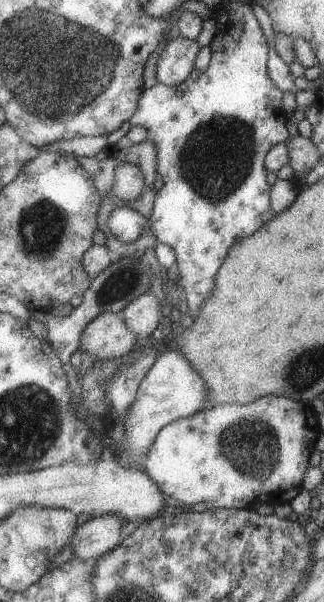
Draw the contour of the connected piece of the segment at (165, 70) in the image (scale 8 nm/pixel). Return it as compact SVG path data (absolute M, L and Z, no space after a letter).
M178 35L170 40L157 58L156 82L164 86L178 86L189 80L189 74L195 69L194 59L198 52L195 39L188 40Z

